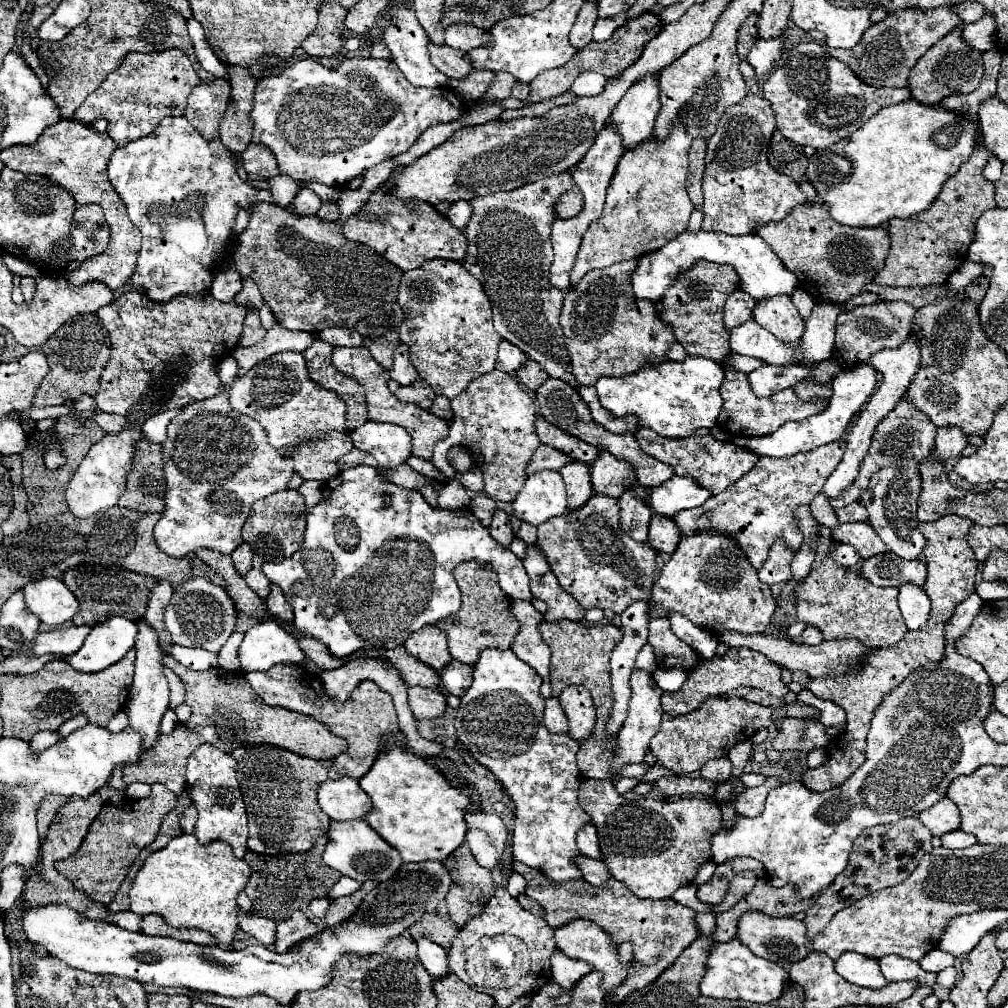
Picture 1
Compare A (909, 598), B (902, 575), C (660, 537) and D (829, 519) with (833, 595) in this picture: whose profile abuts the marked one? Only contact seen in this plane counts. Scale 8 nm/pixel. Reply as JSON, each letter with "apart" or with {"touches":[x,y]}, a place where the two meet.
{"A":{"touches":[900,611]},"B":{"touches":[876,585]},"C":"apart","D":"apart"}

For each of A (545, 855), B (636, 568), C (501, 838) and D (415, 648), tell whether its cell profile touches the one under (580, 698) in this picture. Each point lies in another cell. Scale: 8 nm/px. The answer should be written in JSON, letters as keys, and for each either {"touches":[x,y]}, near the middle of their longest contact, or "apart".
{"A":{"touches":[573,738]},"B":"apart","C":"apart","D":"apart"}

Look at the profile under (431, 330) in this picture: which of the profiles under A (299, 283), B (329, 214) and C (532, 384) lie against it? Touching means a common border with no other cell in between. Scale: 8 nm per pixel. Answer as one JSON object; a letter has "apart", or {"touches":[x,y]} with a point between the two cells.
{"A":{"touches":[398,285]},"B":"apart","C":"apart"}

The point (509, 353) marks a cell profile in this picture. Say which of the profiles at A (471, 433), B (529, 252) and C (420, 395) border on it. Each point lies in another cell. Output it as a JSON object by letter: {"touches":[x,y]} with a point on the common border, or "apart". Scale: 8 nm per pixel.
{"A":{"touches":[503,371]},"B":{"touches":[517,346]},"C":"apart"}

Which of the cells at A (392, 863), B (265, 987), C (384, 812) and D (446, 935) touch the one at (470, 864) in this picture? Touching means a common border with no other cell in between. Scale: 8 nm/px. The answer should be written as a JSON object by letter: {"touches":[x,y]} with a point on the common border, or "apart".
{"A":"apart","B":{"touches":[451,879]},"C":{"touches":[453,852]},"D":{"touches":[453,922]}}

